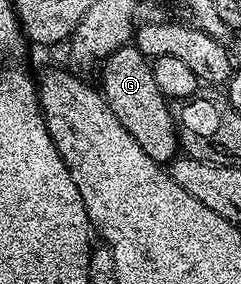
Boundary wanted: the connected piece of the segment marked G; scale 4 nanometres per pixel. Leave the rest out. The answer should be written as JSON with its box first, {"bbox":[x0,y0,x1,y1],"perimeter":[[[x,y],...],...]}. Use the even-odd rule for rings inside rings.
{"bbox":[101,46,181,165],"perimeter":[[[124,46],[102,61],[102,68],[101,91],[113,114],[117,114],[117,122],[121,122],[121,126],[133,134],[133,142],[137,142],[137,146],[141,146],[141,150],[145,150],[153,162],[170,165],[181,148],[177,120],[167,97],[161,94],[161,90],[157,90],[151,60],[139,48]]]}

